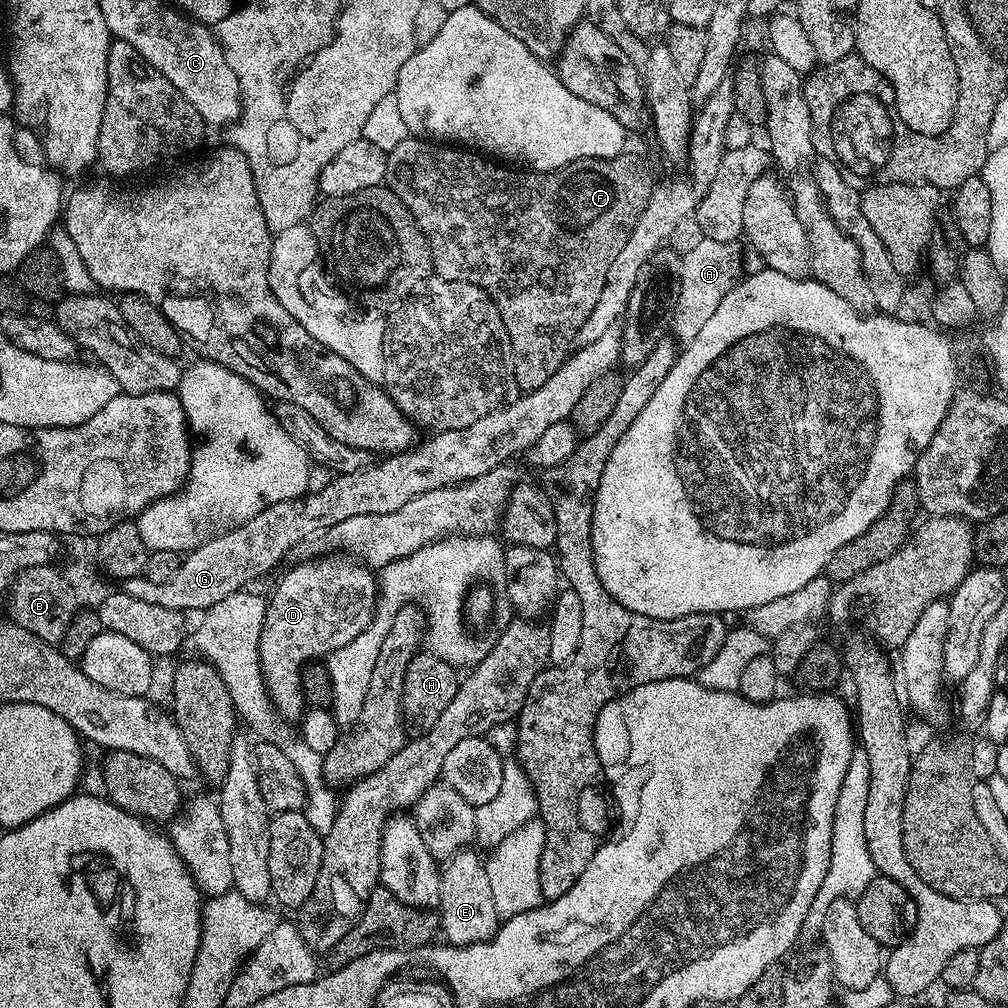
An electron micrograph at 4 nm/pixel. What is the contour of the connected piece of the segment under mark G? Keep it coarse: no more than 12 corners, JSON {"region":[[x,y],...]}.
{"region":[[577,347],[512,403],[278,502],[130,598],[199,613],[358,514],[473,480],[568,420],[620,360]]}

